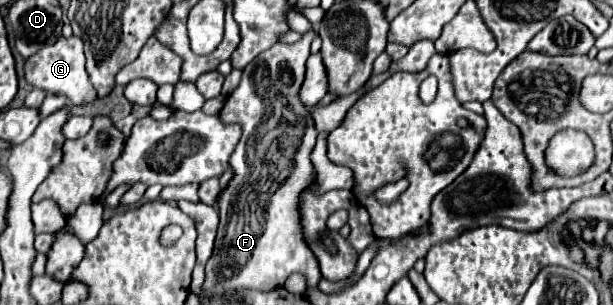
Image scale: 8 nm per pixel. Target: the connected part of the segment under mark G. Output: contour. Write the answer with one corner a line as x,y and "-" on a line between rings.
78,36
60,38
52,46
46,46
42,50
38,50
34,56
30,56
26,60
26,64
24,64
26,82
36,86
36,88
42,88
46,92
52,92
52,94
64,94
74,106
94,102
96,92
90,84
84,62
86,62
84,60
84,42

